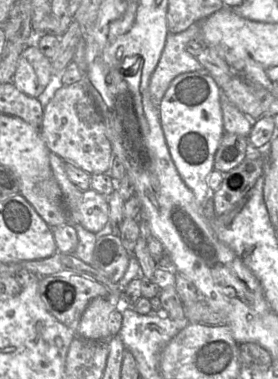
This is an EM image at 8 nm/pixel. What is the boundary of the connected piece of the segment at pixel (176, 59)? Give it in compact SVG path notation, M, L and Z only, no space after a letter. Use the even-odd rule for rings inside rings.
M199 22L180 33L168 34L160 60L152 73L149 84L151 100L156 108L159 108L169 85L178 75L193 71L205 71L198 60L186 50L187 44L195 39L200 39Z

